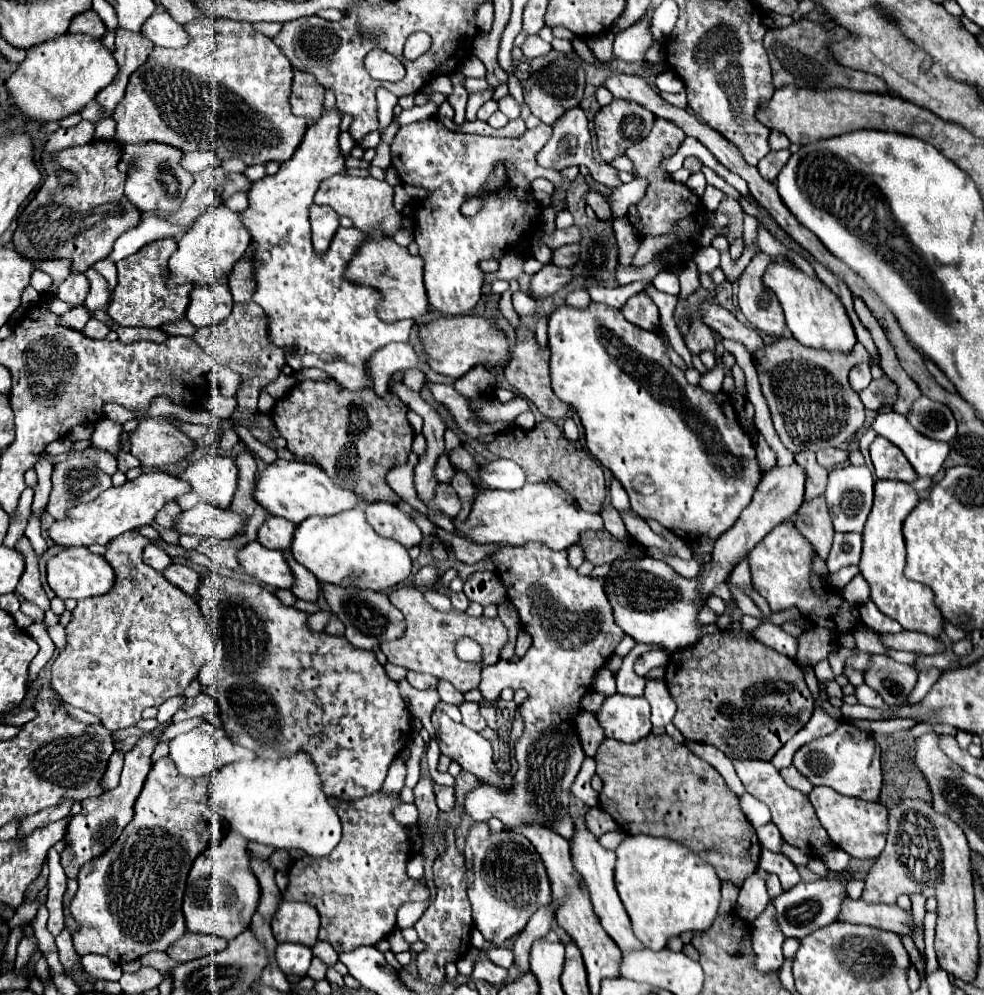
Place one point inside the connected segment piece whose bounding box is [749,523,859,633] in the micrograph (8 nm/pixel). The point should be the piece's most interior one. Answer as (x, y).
(780, 565)

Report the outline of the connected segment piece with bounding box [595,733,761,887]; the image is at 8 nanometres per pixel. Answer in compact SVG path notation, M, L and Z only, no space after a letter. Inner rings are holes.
M647 735L639 743L619 743L615 739L603 739L595 755L597 775L603 781L599 793L599 807L607 811L615 823L627 833L651 833L653 837L667 837L689 847L701 859L717 869L721 881L729 881L737 887L743 885L745 877L755 873L759 867L761 843L753 825L747 821L739 807L737 795L727 787L723 777L703 759L695 757L683 743L665 735Z

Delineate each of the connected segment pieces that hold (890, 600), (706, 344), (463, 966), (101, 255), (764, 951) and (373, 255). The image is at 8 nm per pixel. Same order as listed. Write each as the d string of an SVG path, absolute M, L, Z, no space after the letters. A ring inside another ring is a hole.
M877 481L875 483L875 501L871 515L865 523L863 531L863 553L859 571L869 583L871 589L871 601L877 605L881 613L901 623L903 629L927 633L935 639L941 639L943 633L943 615L933 605L933 593L927 585L909 581L903 575L905 567L905 541L901 535L901 525L905 517L911 513L911 509L919 503L917 493L903 481Z
M695 319L687 331L687 335L683 337L687 349L693 355L699 355L703 351L715 351L715 339L713 339L713 331L701 321Z
M473 947L465 958L461 959L460 961L456 963L458 972L460 974L464 976L470 976L472 974L473 963L475 958L479 954L479 951L480 950Z
M91 141L81 147L63 149L55 155L43 151L41 163L47 177L17 217L17 229L13 233L15 251L33 263L47 259L71 259L71 273L83 273L99 259L105 259L117 237L135 227L141 219L139 211L127 203L124 195L127 173L117 169L121 157L123 151L115 141ZM61 169L73 173L75 183L61 185L57 181L57 171Z
M767 905L767 909L753 921L751 941L757 957L757 969L765 973L779 971L783 963L781 945L785 941L785 935L781 935L779 927L775 925L775 913L771 905Z
M367 239L355 251L355 259L347 263L347 279L359 285L371 285L383 295L383 303L379 303L379 317L383 321L399 321L399 319L421 319L429 315L427 293L423 285L423 261L419 255L409 255L405 247L399 247L393 239Z

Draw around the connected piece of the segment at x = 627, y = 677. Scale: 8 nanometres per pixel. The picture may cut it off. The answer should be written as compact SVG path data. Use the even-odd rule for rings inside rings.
M636 643L633 651L623 659L623 665L621 669L617 671L617 693L621 695L633 695L633 697L641 697L643 695L643 689L645 689L645 679L635 675L633 671L633 663L635 659L652 649L661 649L660 645L656 644L645 644L645 643Z

